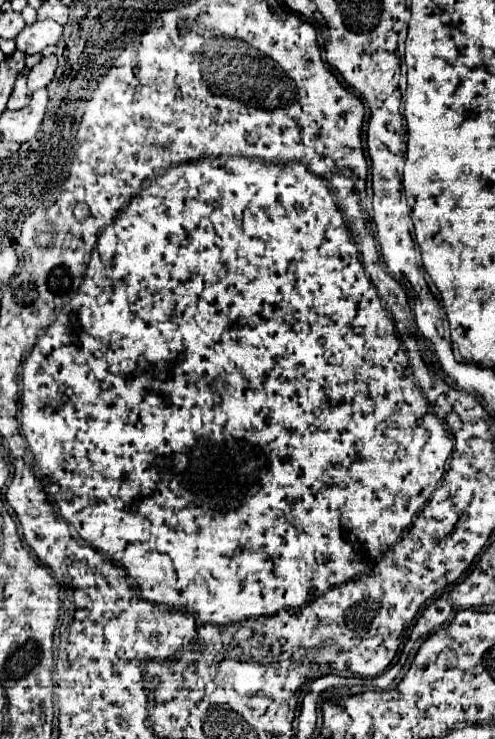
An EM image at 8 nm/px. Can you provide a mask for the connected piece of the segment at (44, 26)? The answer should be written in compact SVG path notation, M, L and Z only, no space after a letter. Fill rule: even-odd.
M38 19L32 25L26 25L18 37L16 37L16 47L22 49L26 55L30 53L40 53L46 45L54 45L62 35L62 27L52 21L52 19Z

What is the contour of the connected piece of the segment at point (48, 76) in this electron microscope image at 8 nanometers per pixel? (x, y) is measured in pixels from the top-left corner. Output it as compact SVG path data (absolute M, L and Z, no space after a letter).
M54 55L44 57L44 59L42 59L38 65L34 65L34 67L30 69L30 73L26 75L26 79L28 79L28 89L30 89L30 91L36 91L36 89L40 89L40 87L46 87L46 85L52 81L54 71L56 71L56 57L54 57Z

